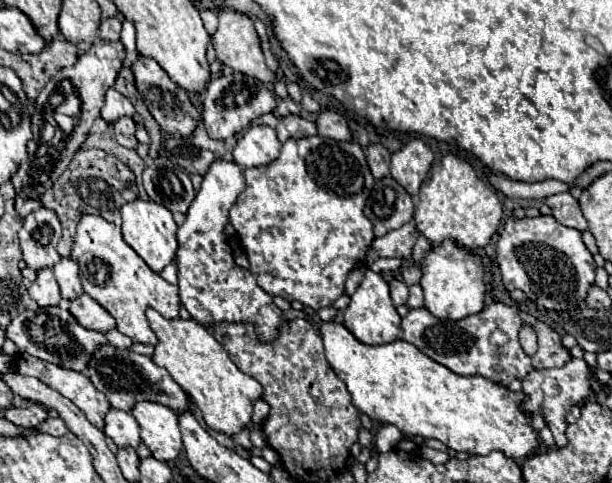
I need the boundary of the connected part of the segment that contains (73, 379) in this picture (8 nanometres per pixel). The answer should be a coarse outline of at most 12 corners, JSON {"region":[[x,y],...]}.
{"region":[[26,353],[16,371],[38,377],[102,429],[110,403],[84,373]]}

